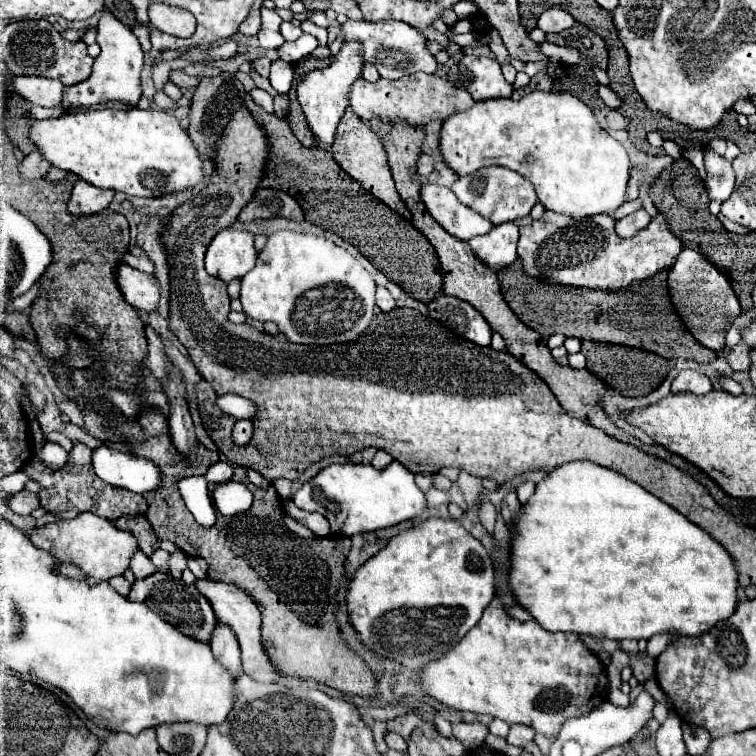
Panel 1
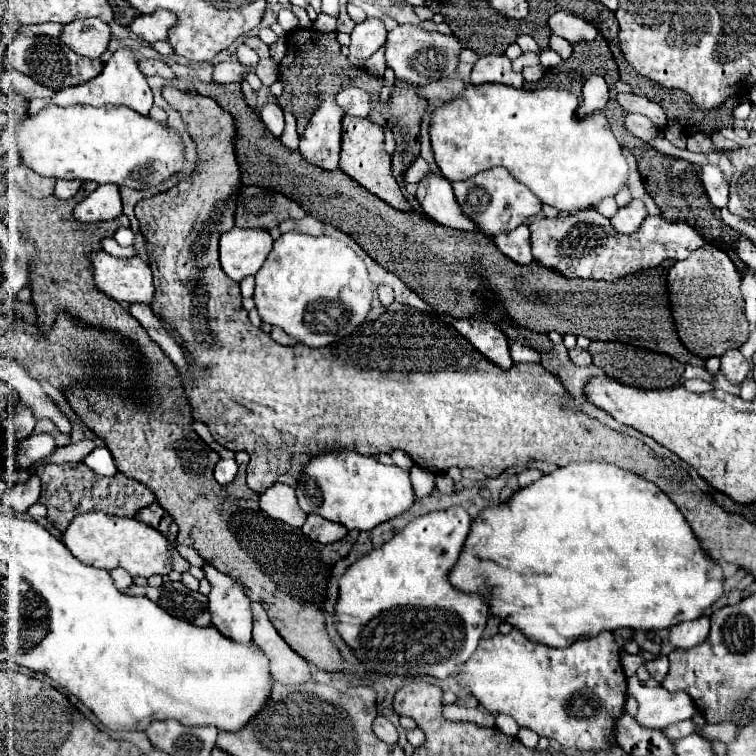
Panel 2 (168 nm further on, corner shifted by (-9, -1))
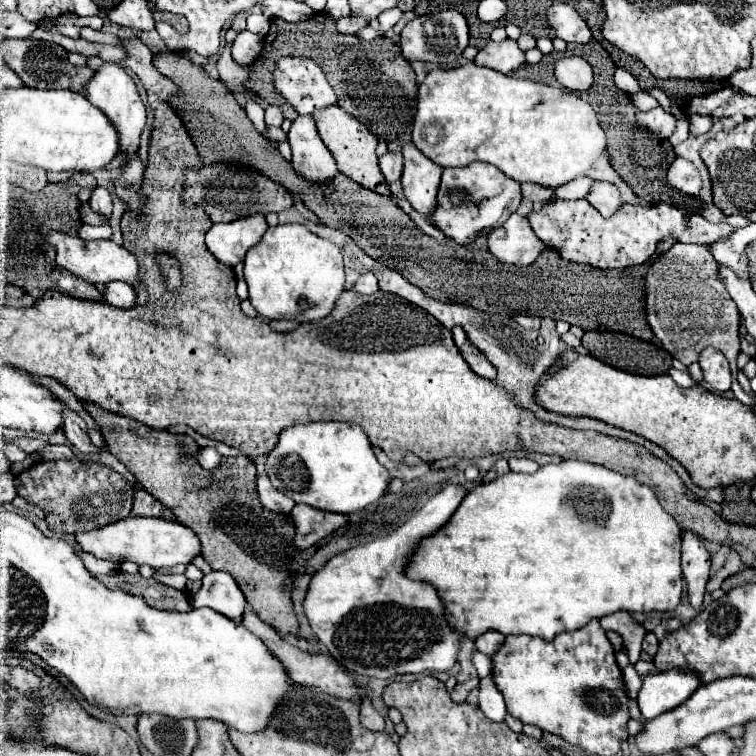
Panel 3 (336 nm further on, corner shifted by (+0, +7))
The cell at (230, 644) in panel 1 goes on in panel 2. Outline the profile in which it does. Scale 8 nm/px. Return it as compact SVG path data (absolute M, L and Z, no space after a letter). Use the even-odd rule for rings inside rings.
M204 563L204 575L210 581L212 589L208 593L212 625L228 639L236 643L252 641L252 613L250 599L244 591L232 581L232 577L216 571L212 565Z

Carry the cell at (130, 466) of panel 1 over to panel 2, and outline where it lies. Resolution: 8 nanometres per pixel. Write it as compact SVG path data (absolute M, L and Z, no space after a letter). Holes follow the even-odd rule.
M96 447L86 459L84 463L96 471L98 475L104 475L104 477L114 477L118 473L116 465L114 465L114 459L112 459L112 453L106 449L106 447Z

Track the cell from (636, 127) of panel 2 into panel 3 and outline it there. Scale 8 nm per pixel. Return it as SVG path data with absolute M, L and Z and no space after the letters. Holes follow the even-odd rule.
M661 107L651 109L647 113L637 113L635 115L635 121L641 127L649 129L651 133L655 133L657 137L663 137L663 139L667 139L675 131L675 125L677 125L677 119L671 113L663 111Z

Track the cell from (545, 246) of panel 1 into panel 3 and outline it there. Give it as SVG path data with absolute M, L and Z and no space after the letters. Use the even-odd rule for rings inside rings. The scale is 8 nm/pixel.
M553 199L541 211L529 217L531 229L543 243L561 253L561 257L575 263L589 263L597 269L623 269L645 263L653 253L657 243L663 237L673 235L679 243L699 243L711 245L721 237L727 237L735 227L725 223L709 223L701 215L685 217L681 209L671 207L667 203L641 207L641 205L621 205L615 217L601 217L595 209L585 201L563 201Z

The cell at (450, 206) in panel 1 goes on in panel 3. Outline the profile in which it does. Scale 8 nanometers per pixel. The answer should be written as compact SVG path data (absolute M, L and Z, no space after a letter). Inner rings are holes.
M473 61L447 71L433 69L419 85L417 115L413 123L413 143L405 145L401 151L403 193L417 211L429 215L431 209L435 209L443 167L465 167L475 161L491 163L497 169L501 169L507 177L519 183L529 181L555 189L575 177L585 175L593 161L605 151L605 141L605 133L599 127L593 107L577 95L571 95L563 89L503 75L489 67L479 67Z

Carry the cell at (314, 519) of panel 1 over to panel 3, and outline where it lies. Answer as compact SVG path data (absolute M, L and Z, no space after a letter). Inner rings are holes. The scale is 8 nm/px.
M295 505L291 515L297 527L297 535L293 539L295 549L307 549L315 545L319 539L327 537L329 533L345 525L349 519L343 513L329 513L329 511L309 507L309 505Z

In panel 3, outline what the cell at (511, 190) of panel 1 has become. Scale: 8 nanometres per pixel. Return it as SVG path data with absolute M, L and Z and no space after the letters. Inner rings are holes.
M471 163L467 167L443 169L437 205L429 219L435 227L439 227L447 237L457 241L459 245L469 245L481 233L497 229L503 225L511 213L517 211L521 203L521 187L517 181L503 175L491 163Z

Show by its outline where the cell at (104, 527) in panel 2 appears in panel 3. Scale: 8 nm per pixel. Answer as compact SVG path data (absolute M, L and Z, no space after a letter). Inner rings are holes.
M127 517L123 521L105 525L89 533L77 533L77 543L81 551L87 551L99 559L111 559L115 563L133 561L137 565L151 565L153 569L173 567L177 563L189 565L197 555L201 555L199 537L185 525L177 521L157 519L157 517Z

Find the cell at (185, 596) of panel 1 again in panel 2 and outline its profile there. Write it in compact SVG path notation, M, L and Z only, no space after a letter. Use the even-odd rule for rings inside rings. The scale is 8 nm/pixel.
M166 581L158 589L156 587L138 587L132 585L128 595L142 595L158 603L164 611L178 619L186 619L192 625L198 627L210 627L212 617L208 615L208 597L202 595L200 591L190 591L184 583L180 581Z

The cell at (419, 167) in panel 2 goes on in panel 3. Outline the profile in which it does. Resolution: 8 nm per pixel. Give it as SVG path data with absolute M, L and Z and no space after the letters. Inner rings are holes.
M387 151L383 157L379 157L379 169L385 177L385 181L391 185L395 181L401 179L401 173L403 173L403 157L401 153L391 153Z

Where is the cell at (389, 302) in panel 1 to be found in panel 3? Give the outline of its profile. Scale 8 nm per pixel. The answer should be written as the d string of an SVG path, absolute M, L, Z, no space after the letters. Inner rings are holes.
M365 273L361 275L355 285L353 285L353 291L359 293L359 295L373 295L377 291L377 281L375 281L375 275L373 273Z

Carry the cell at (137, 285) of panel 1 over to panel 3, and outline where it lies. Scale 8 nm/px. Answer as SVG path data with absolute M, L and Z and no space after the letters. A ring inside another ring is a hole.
M49 233L47 243L57 249L57 265L71 271L75 277L81 277L87 283L93 285L105 285L109 281L125 281L129 285L137 285L137 261L131 257L131 253L107 239L101 241L83 241L79 237L69 237L65 233Z

